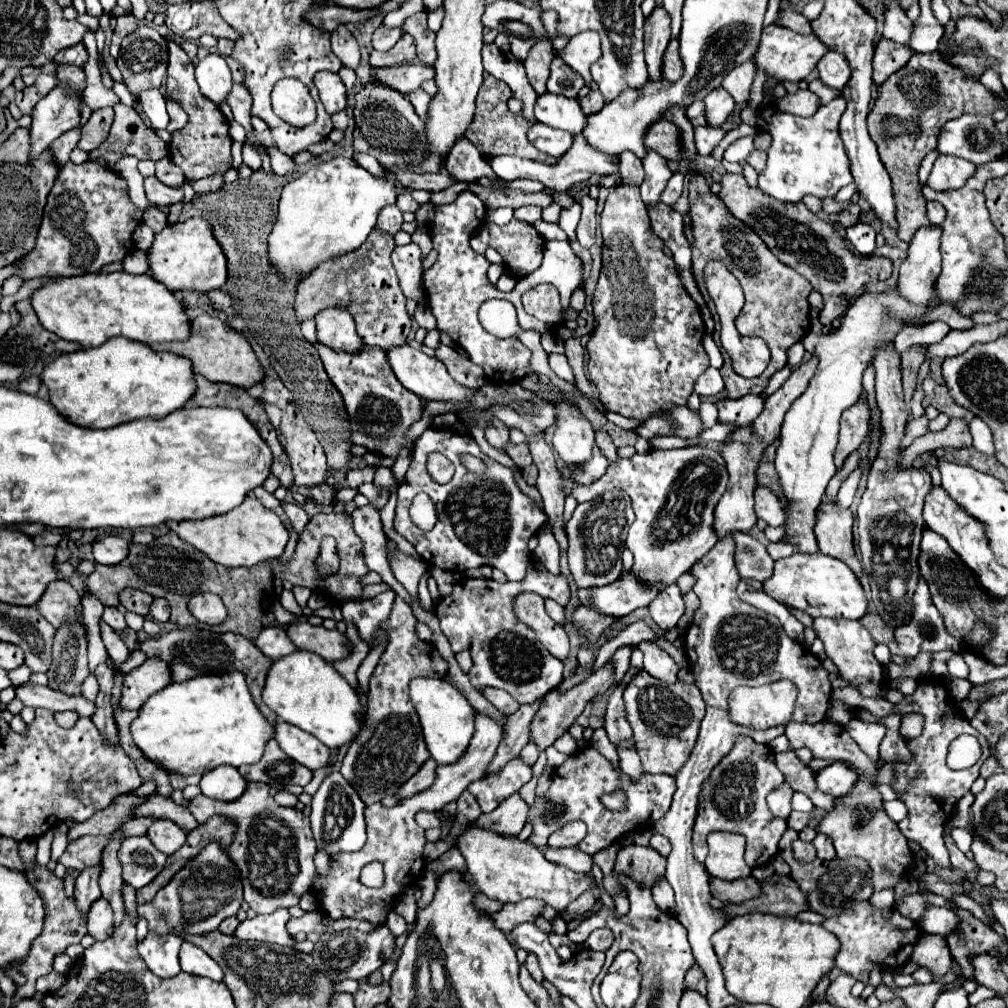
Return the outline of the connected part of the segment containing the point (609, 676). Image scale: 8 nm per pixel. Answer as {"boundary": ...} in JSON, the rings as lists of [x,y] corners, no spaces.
{"boundary":[[[607,661],[601,669],[593,671],[583,683],[571,687],[569,691],[565,691],[565,693],[549,691],[549,693],[545,695],[543,703],[541,703],[539,713],[535,715],[535,721],[531,723],[531,739],[539,745],[539,749],[547,749],[549,745],[553,745],[553,741],[555,741],[557,737],[561,737],[561,735],[571,727],[571,723],[575,721],[575,717],[581,715],[583,707],[585,707],[593,697],[597,697],[597,695],[601,695],[601,693],[605,693],[607,689],[613,687],[613,683],[615,683],[613,679],[615,679],[615,669],[613,669],[613,663]]]}

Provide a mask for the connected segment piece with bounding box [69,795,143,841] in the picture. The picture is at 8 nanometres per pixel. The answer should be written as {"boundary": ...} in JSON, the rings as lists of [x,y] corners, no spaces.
{"boundary":[[[121,795],[121,797],[117,797],[117,801],[113,805],[109,805],[107,809],[99,811],[91,819],[71,827],[69,829],[69,841],[77,839],[81,835],[111,835],[111,833],[115,833],[119,823],[125,821],[125,817],[129,815],[129,809],[133,805],[139,805],[141,799],[143,797],[135,797],[135,795]]]}

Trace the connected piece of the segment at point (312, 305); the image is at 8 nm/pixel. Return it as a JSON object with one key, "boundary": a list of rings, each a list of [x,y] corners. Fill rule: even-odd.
{"boundary":[[[375,227],[371,231],[371,237],[367,237],[367,241],[363,243],[363,249],[355,249],[351,257],[335,257],[319,265],[319,269],[315,269],[311,277],[305,277],[297,285],[297,297],[295,297],[297,321],[303,323],[305,319],[315,317],[319,311],[327,307],[341,307],[349,311],[349,305],[351,303],[359,305],[359,297],[361,297],[361,311],[353,309],[353,317],[363,343],[385,351],[405,345],[405,339],[411,329],[411,319],[405,309],[407,299],[399,289],[399,281],[391,265],[393,249],[395,249],[393,235]],[[329,287],[341,287],[343,297],[331,297]]]}

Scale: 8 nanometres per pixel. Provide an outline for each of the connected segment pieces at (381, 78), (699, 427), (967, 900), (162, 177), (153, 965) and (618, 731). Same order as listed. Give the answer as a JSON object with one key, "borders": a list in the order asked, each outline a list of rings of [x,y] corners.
{"borders":[[[[397,65],[397,67],[373,67],[371,81],[387,85],[401,95],[409,95],[421,87],[425,79],[433,79],[435,69],[429,65]]],[[[671,405],[671,409],[653,413],[645,421],[641,421],[633,429],[633,433],[647,441],[653,437],[697,439],[703,433],[703,421],[699,411],[693,411],[687,405]]],[[[961,893],[961,895],[955,895],[953,897],[953,901],[961,907],[961,909],[967,909],[967,911],[973,911],[977,917],[981,917],[983,919],[983,923],[987,923],[987,925],[991,925],[989,921],[987,921],[987,915],[985,915],[985,911],[983,911],[983,907],[979,905],[979,903],[975,903],[971,897],[967,897],[965,893]]],[[[163,157],[157,161],[157,173],[155,175],[159,177],[159,181],[163,181],[165,185],[171,185],[171,187],[179,187],[185,181],[183,171],[171,161],[171,157]]],[[[151,931],[143,941],[139,941],[137,951],[147,963],[147,967],[159,977],[173,977],[181,971],[179,967],[179,947],[183,939],[177,935],[159,935]]],[[[617,687],[607,705],[607,715],[605,715],[605,731],[615,747],[619,747],[623,741],[635,741],[633,731],[625,719],[625,709],[623,709],[623,687]]]]}

